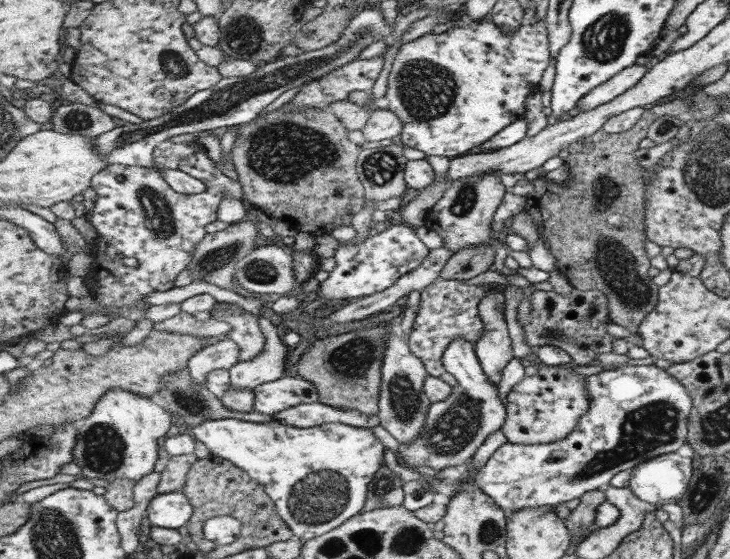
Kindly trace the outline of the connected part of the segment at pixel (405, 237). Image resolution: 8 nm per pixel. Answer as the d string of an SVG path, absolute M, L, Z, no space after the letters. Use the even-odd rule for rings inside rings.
M410 225L389 226L389 228L366 243L340 246L335 253L339 265L320 284L320 300L342 302L347 299L370 297L388 290L405 274L416 270L430 256L432 249L420 239L417 228Z

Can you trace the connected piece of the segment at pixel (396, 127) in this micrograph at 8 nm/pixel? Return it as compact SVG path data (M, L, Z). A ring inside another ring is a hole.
M388 107L374 112L363 132L371 142L382 142L388 138L399 139L404 129L405 124L399 114Z

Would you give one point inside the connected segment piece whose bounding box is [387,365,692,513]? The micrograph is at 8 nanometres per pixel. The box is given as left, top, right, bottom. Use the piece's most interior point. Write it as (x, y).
(638, 412)

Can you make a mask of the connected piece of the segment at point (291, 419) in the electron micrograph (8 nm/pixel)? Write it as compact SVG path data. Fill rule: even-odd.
M322 401L314 404L300 404L286 408L278 414L273 414L272 419L290 426L312 428L332 422L344 422L352 426L376 428L382 424L380 415L370 417L369 414L354 409L341 409L334 405L324 404Z

